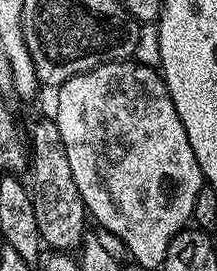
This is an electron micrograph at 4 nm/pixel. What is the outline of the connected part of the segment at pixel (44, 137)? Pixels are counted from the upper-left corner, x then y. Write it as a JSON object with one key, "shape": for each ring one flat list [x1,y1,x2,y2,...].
{"shape":[[55,117,40,118,32,126,30,142,30,171,32,170,32,203,34,220,38,220,41,243,52,245,56,252,72,252,86,237,84,201,74,184,74,172,70,172,70,159,66,156,66,144,62,144,62,132,58,132]]}

